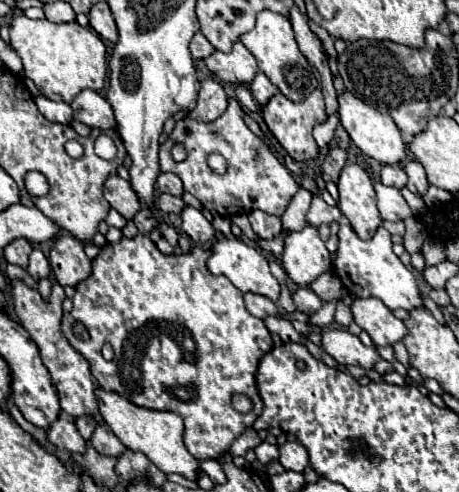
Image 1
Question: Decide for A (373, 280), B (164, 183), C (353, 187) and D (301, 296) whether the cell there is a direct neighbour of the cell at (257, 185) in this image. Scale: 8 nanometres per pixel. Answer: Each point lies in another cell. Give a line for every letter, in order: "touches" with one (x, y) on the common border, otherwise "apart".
A: apart
B: touches (176, 175)
C: apart
D: apart

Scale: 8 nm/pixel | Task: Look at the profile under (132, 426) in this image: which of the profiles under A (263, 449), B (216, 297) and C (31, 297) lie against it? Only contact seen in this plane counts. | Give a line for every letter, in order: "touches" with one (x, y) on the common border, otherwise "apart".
A: apart
B: touches (154, 409)
C: touches (96, 400)

